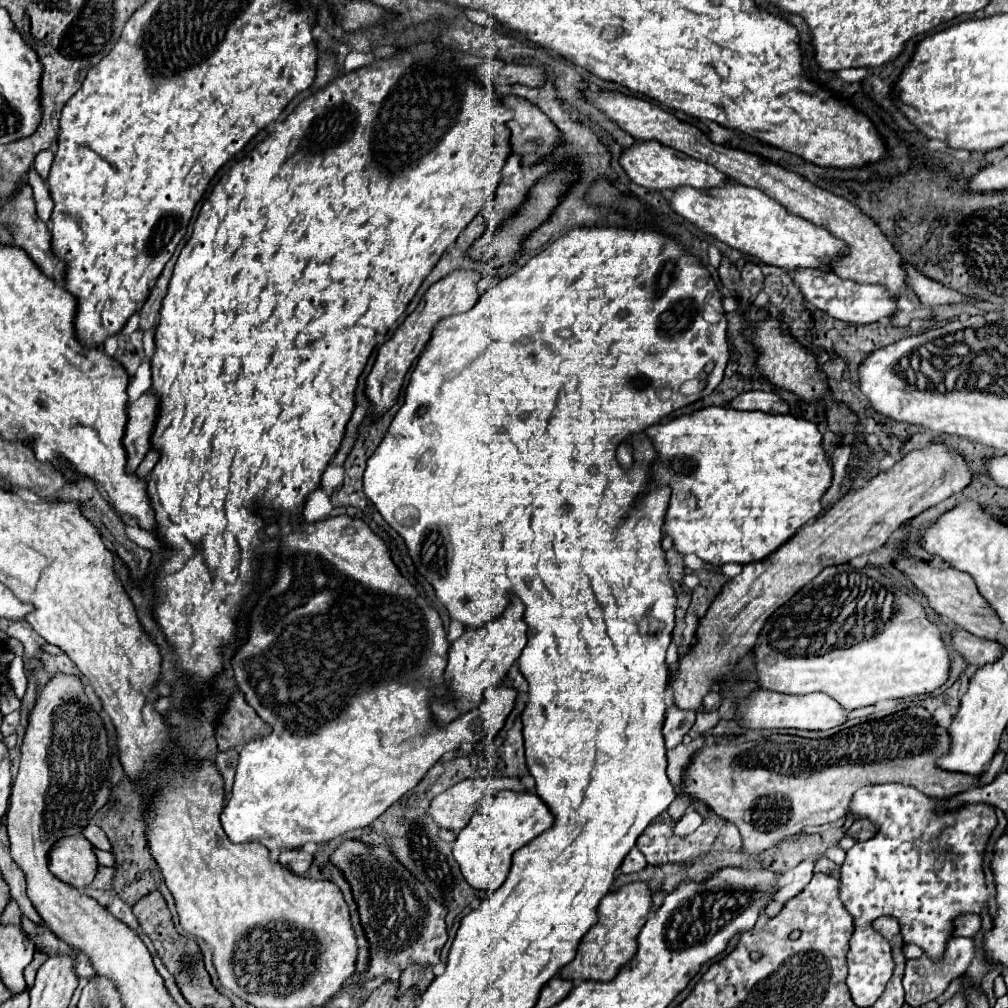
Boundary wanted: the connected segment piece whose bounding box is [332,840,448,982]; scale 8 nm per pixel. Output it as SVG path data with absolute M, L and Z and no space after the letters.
M346 840L332 854L332 862L344 872L352 884L358 902L360 920L370 942L368 978L384 976L398 980L400 972L410 964L438 964L440 950L446 944L446 908L432 900L426 888L386 850L366 846L356 840Z

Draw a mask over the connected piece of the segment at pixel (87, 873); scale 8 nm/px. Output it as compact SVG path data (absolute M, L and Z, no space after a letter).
M70 836L70 838L60 838L50 852L48 868L50 872L62 880L68 882L70 886L82 890L86 888L94 874L96 874L96 856L92 852L92 844L82 836Z

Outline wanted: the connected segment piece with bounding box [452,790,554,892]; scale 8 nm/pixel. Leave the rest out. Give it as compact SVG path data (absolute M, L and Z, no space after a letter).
M502 790L496 796L488 798L486 802L480 802L478 810L472 814L470 822L464 830L456 836L456 842L452 846L454 860L460 864L462 876L468 880L468 884L476 890L494 892L498 890L510 870L512 854L552 828L554 814L550 808L542 802L542 798L534 792L512 792Z

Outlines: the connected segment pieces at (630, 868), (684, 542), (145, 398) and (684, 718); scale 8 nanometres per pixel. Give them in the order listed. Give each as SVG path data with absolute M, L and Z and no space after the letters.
M634 846L634 848L628 852L628 856L624 858L624 862L622 862L620 870L622 870L622 872L626 872L626 874L630 874L630 872L638 872L638 870L642 870L644 866L646 866L644 854Z
M706 406L692 414L676 416L670 422L654 424L644 434L656 450L656 458L648 466L648 486L668 486L672 490L662 526L664 534L672 538L678 554L696 554L714 566L728 562L748 564L772 554L800 526L820 514L822 494L832 484L832 468L822 450L820 430L814 422L792 414L782 416L740 412L730 406Z
M152 392L142 394L134 404L128 406L128 424L124 434L124 450L128 456L126 472L134 472L150 450L150 434L156 422L158 400Z
M670 706L666 710L666 720L664 720L664 740L666 740L666 748L676 748L678 744L682 744L682 738L690 732L692 724L694 724L696 712L688 712L688 710L680 710L676 706Z

